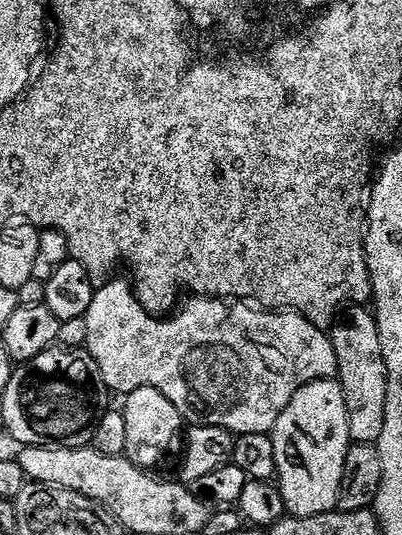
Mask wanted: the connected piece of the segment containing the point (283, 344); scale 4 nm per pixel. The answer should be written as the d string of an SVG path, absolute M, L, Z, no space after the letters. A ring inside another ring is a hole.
M109 279L107 284L101 284L97 287L94 298L90 302L90 310L84 315L86 334L88 335L86 351L88 355L94 358L94 362L98 362L98 370L106 382L109 393L127 394L139 388L153 388L162 394L166 394L166 398L170 398L170 402L174 402L174 406L189 425L214 426L215 428L224 428L227 432L236 436L245 436L246 434L271 433L272 427L278 422L278 418L282 414L282 410L286 410L286 406L290 406L290 398L294 398L294 394L298 394L298 390L302 390L302 386L306 386L315 380L337 379L338 354L334 354L331 335L325 329L311 324L299 312L257 310L252 306L233 306L220 298L192 298L192 301L184 309L181 307L179 311L167 318L157 318L136 301L133 285L127 279L125 279L126 281L116 279Z

